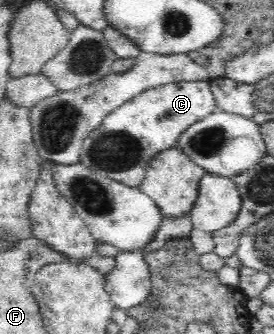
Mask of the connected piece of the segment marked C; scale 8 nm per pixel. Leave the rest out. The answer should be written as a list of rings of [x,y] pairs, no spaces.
[[[209,80],[143,90],[110,112],[101,127],[85,138],[80,163],[127,187],[139,188],[151,161],[172,149],[185,129],[215,111],[215,97]]]

